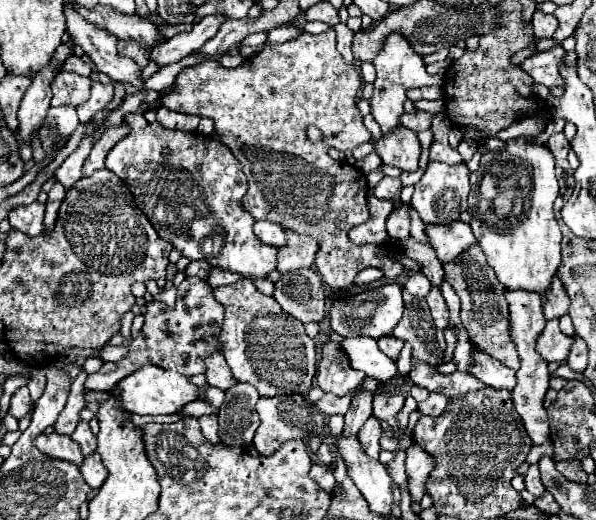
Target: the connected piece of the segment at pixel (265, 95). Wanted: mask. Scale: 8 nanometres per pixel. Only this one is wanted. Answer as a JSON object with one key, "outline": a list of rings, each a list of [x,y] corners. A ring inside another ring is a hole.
{"outline":[[[329,28],[327,32],[317,34],[317,36],[313,36],[313,34],[309,34],[309,32],[303,32],[303,34],[299,34],[297,38],[289,40],[289,42],[285,42],[285,44],[279,44],[279,46],[265,46],[261,52],[253,54],[251,58],[245,58],[239,68],[231,68],[231,70],[229,70],[229,68],[223,68],[217,60],[205,60],[205,62],[201,62],[201,64],[197,64],[197,66],[187,66],[187,68],[183,68],[183,70],[177,74],[175,82],[171,84],[171,88],[165,90],[165,92],[161,92],[161,104],[163,104],[165,108],[177,110],[177,112],[185,112],[185,114],[209,116],[209,118],[215,120],[215,132],[221,134],[223,144],[227,144],[227,146],[231,148],[231,152],[235,154],[235,158],[241,162],[243,172],[245,172],[245,176],[247,176],[247,180],[249,180],[249,190],[247,190],[247,194],[245,194],[245,198],[243,198],[245,210],[249,210],[249,212],[255,216],[255,220],[269,220],[269,222],[273,222],[273,224],[279,224],[283,230],[293,230],[293,232],[297,232],[297,234],[305,234],[305,236],[311,236],[313,240],[317,240],[317,242],[319,242],[319,252],[317,252],[317,258],[315,258],[315,266],[317,266],[321,278],[323,278],[323,280],[329,284],[329,288],[333,288],[333,290],[345,290],[345,288],[349,288],[351,282],[353,282],[353,278],[355,278],[355,274],[361,272],[363,268],[369,268],[369,266],[383,270],[383,274],[385,274],[387,280],[395,280],[395,278],[399,278],[399,276],[407,270],[407,268],[399,262],[399,258],[397,258],[397,254],[403,252],[403,246],[401,246],[401,244],[395,244],[395,242],[385,242],[385,244],[353,244],[351,238],[349,238],[349,230],[351,230],[353,226],[357,226],[359,222],[367,222],[367,220],[371,218],[369,208],[367,208],[369,186],[367,186],[367,178],[365,178],[363,172],[359,174],[357,168],[353,168],[353,166],[349,166],[349,164],[345,164],[345,162],[333,160],[333,158],[327,154],[327,150],[329,150],[329,148],[339,148],[339,150],[357,148],[359,144],[365,144],[365,142],[371,140],[371,134],[369,134],[367,128],[363,126],[363,116],[361,116],[359,110],[357,110],[357,90],[359,90],[359,88],[361,88],[361,78],[359,78],[359,74],[357,74],[357,70],[355,70],[353,66],[347,66],[347,64],[343,62],[341,54],[339,54],[337,48],[335,48],[335,30]],[[311,124],[317,126],[317,128],[323,132],[323,142],[311,144],[311,142],[307,140],[305,132],[307,132],[307,126],[311,126]]]}

